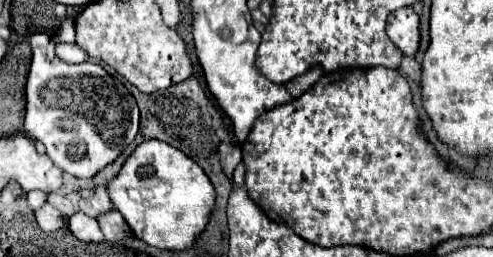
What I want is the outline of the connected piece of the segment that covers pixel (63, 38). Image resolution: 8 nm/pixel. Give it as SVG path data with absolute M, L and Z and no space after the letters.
M65 20L57 32L57 42L69 42L73 44L75 42L75 24L73 20Z

